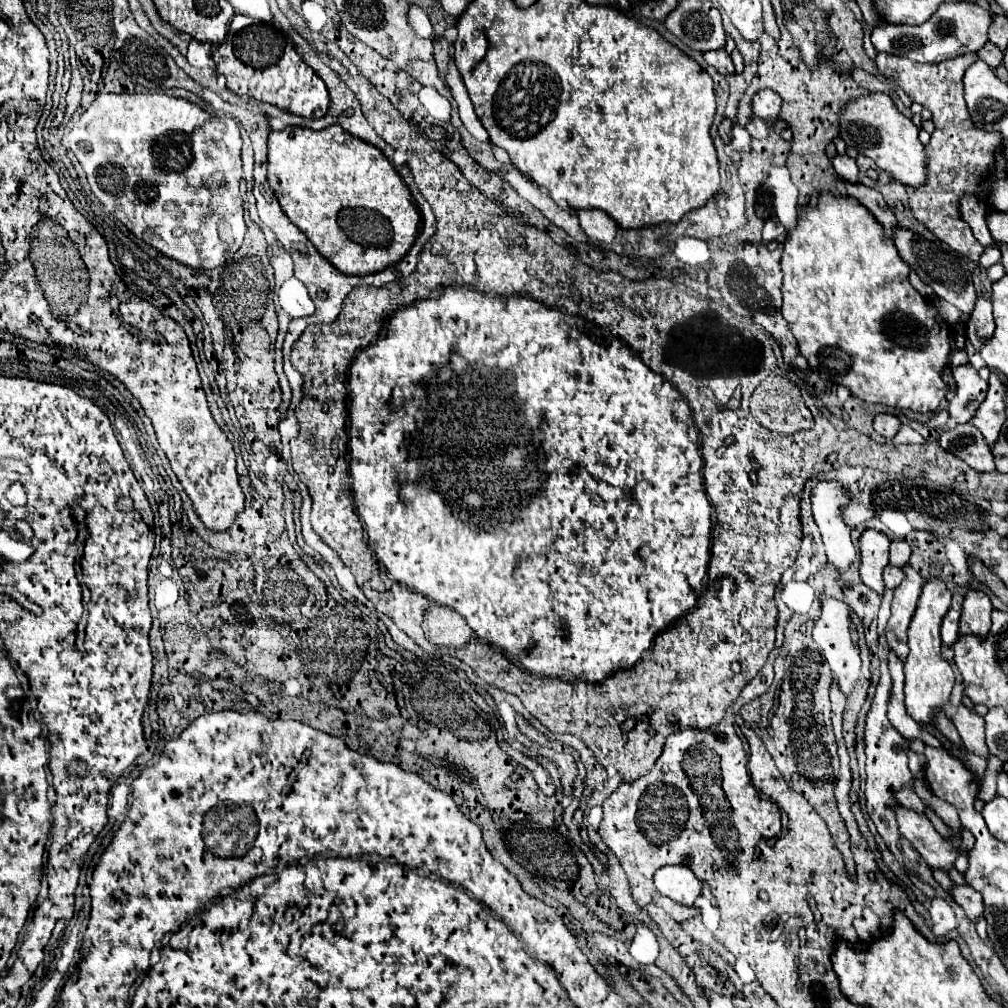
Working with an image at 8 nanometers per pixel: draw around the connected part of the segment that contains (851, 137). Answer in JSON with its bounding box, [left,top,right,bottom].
[840,91,926,185]

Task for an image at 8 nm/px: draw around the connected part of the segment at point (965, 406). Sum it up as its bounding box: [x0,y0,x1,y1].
[948,365,988,423]

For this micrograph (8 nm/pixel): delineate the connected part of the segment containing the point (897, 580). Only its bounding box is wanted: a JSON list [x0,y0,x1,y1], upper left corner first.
[884,565,904,589]

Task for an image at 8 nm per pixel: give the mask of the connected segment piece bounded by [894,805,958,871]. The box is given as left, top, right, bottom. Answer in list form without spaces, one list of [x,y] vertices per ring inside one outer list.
[[[896,805],[894,811],[900,835],[912,843],[912,847],[926,859],[932,869],[948,871],[958,857],[958,851],[952,847],[952,843],[934,829],[926,815],[902,805]]]

